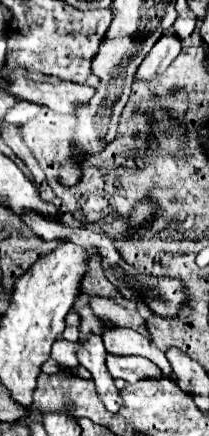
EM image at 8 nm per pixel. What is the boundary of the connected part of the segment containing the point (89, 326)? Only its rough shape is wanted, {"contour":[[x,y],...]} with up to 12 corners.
{"contour":[[88,306],[78,310],[82,316],[80,338],[90,332],[102,334],[102,326],[108,324],[94,316]]}

